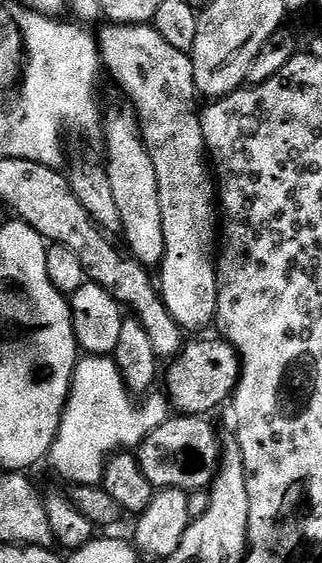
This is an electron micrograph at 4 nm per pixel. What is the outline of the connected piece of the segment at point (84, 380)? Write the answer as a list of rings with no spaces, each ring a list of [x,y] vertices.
[[[80,357],[75,364],[75,374],[71,377],[71,391],[63,409],[59,436],[51,445],[49,463],[52,468],[61,477],[68,478],[68,483],[76,486],[100,485],[103,470],[112,454],[116,451],[134,451],[145,436],[149,436],[149,432],[167,422],[168,399],[162,393],[155,393],[148,393],[142,400],[136,400],[127,389],[114,357]]]

